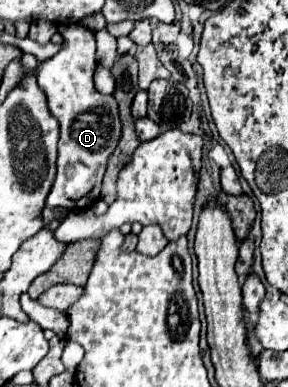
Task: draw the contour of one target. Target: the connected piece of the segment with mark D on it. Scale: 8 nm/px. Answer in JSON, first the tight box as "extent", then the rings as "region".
{"extent":[37,23,121,209],"region":[[[79,23],[61,25],[59,31],[67,45],[57,55],[41,63],[41,69],[37,73],[37,83],[45,91],[49,113],[59,121],[61,127],[57,177],[45,205],[89,209],[95,203],[95,189],[99,199],[105,163],[121,137],[119,111],[113,95],[103,95],[93,87],[93,71],[97,67],[93,33],[83,29]]]}

